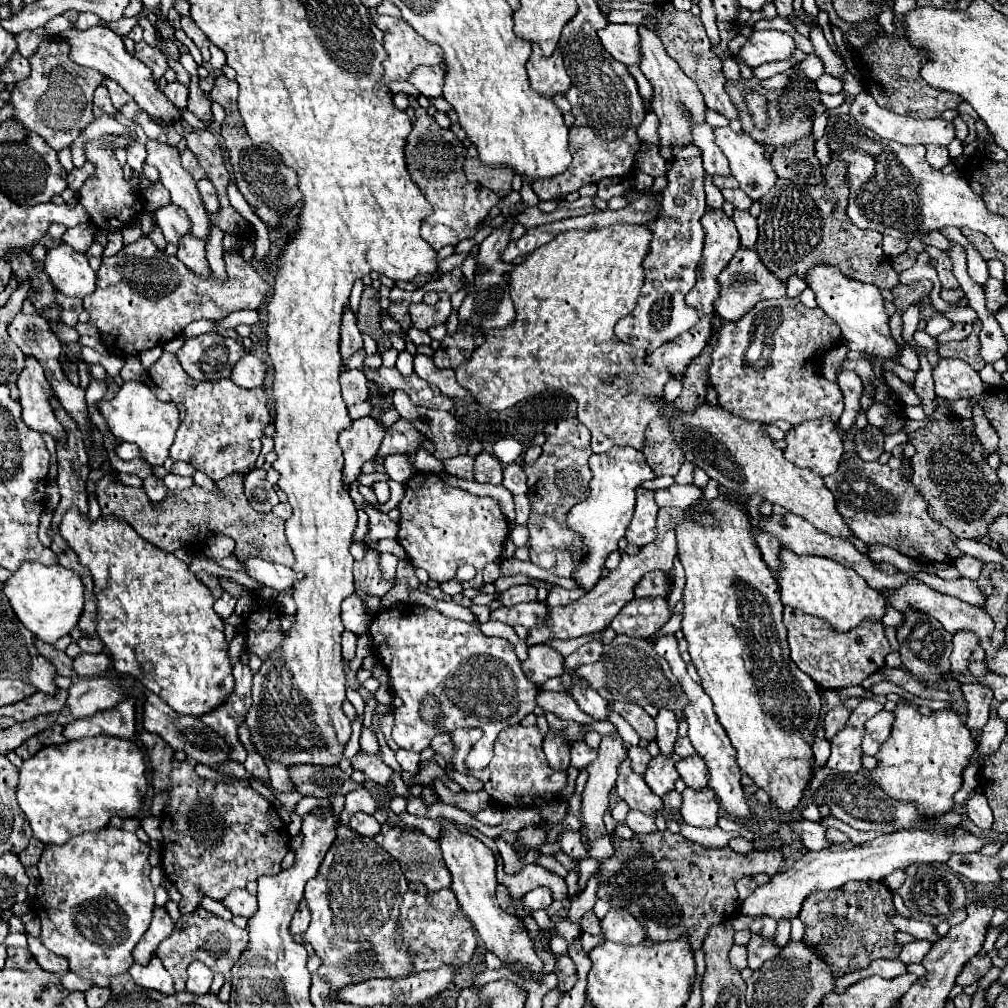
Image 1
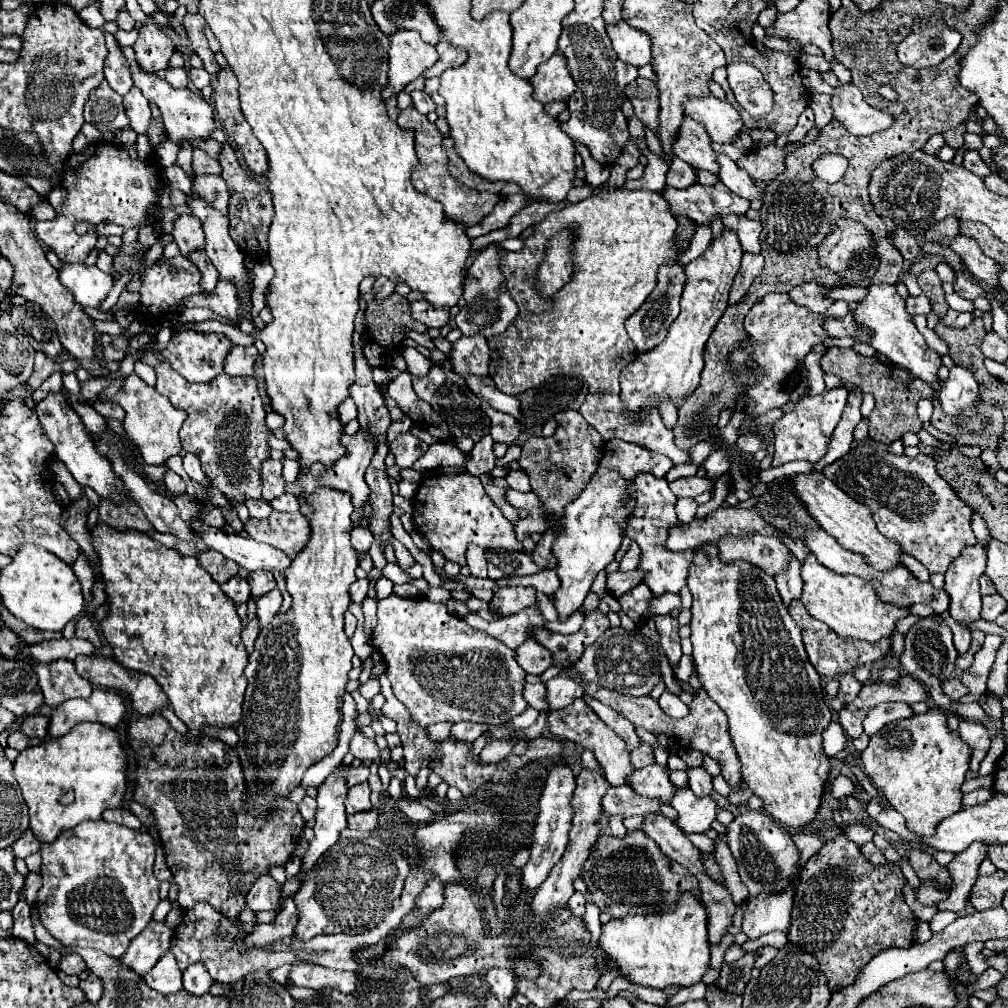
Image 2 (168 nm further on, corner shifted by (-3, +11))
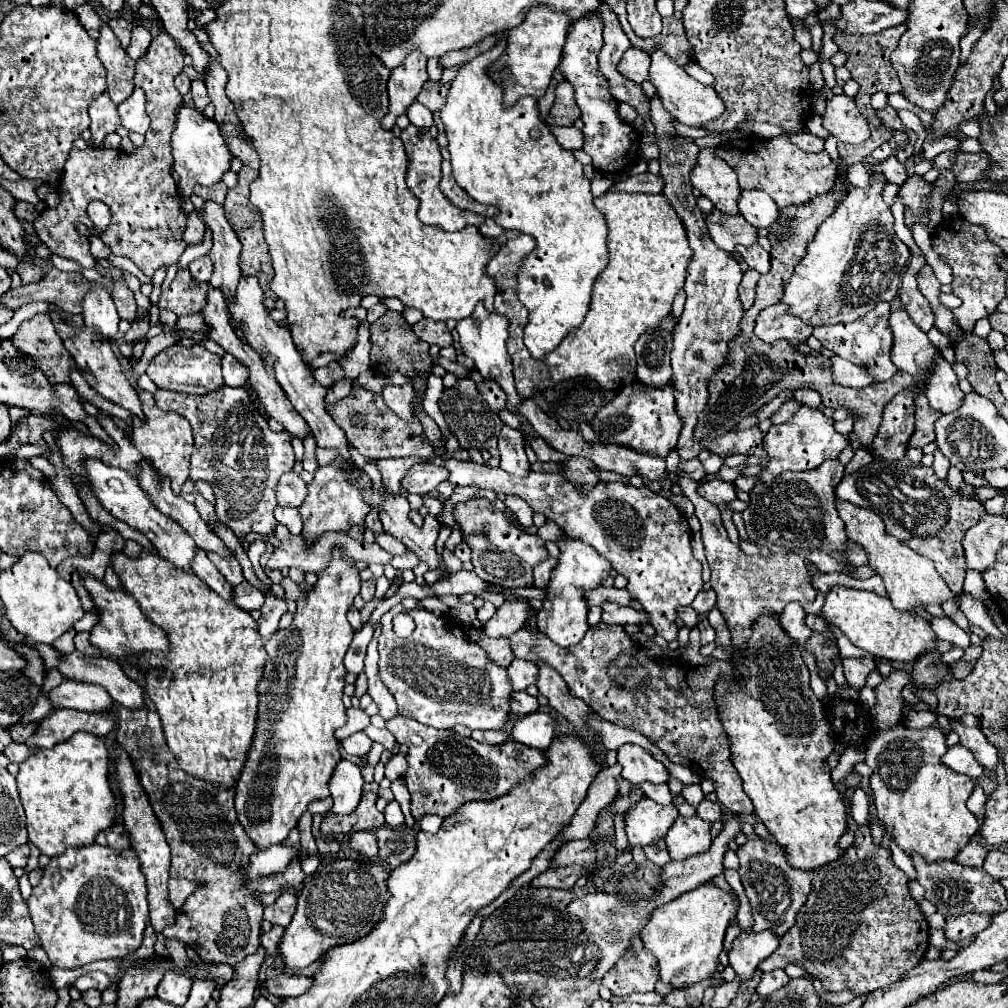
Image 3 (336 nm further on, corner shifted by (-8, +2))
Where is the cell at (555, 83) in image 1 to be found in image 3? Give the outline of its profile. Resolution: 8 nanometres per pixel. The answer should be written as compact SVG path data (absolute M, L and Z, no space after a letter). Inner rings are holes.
M561 81L555 89L555 105L543 121L551 127L569 127L575 119L579 119L579 107L575 103L573 87L567 81Z

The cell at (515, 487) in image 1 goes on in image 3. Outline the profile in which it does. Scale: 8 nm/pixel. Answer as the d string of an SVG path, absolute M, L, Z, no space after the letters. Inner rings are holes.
M509 495L509 497L505 499L505 505L507 505L507 509L519 519L521 525L525 525L525 527L531 527L531 525L533 525L533 509L531 509L521 497Z

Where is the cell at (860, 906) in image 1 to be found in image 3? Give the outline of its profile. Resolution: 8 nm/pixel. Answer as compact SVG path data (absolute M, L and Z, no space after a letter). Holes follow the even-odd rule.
M871 823L861 825L855 831L855 843L839 857L837 861L817 869L813 877L813 889L797 913L797 923L781 937L777 951L759 963L759 971L785 969L789 963L795 963L821 979L827 991L853 989L855 995L865 991L875 991L889 987L899 981L911 967L915 967L929 947L929 925L919 911L917 901L909 893L907 875L893 863L891 851L875 845L871 835Z

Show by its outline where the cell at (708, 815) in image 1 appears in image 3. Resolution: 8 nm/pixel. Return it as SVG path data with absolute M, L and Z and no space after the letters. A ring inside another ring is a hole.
M677 817L675 825L669 829L665 843L667 853L673 861L683 861L691 855L705 853L711 847L711 823L695 817Z

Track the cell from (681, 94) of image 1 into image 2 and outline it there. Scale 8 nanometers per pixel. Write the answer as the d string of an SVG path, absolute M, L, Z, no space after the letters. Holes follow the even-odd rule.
M684 116L678 136L674 136L672 152L694 168L718 174L716 154L710 144L712 140L710 136L706 136L706 128L702 128L702 124L698 124L696 120L690 120L690 116Z

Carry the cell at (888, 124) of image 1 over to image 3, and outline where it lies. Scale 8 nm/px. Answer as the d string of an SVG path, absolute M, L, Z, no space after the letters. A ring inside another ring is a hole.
M833 95L827 101L821 119L823 119L823 127L841 143L859 145L871 135L867 121L857 111L855 101L847 95Z

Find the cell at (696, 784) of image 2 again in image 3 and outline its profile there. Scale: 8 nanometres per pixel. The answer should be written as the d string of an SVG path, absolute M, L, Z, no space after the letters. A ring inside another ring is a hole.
M703 799L703 801L699 803L699 807L697 807L697 815L699 815L699 817L703 817L703 821L717 823L717 821L721 821L723 811L721 811L721 807L719 807L717 803Z

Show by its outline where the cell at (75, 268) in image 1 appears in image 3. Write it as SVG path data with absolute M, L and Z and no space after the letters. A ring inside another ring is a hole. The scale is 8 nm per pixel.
M93 283L91 291L81 301L81 305L83 305L83 317L85 317L87 327L95 329L97 333L101 333L107 339L117 337L121 317L117 315L117 309L115 309L107 289L101 283Z

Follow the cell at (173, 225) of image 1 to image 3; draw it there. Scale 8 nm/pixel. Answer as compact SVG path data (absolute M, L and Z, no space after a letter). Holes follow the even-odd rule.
M201 257L201 259L195 259L191 265L189 265L189 271L191 271L191 277L195 281L209 281L211 277L211 259L209 257Z

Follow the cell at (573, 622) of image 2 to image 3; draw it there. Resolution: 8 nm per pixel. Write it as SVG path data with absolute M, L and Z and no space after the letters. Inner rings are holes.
M505 601L483 625L487 637L511 637L529 619L531 609L523 601Z

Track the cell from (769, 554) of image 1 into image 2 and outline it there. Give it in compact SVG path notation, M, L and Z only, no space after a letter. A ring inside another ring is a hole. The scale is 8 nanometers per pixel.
M790 556L790 568L786 568L786 572L782 572L782 576L776 576L776 584L778 584L778 592L786 606L790 604L790 600L800 596L800 592L802 592L800 562L794 556Z

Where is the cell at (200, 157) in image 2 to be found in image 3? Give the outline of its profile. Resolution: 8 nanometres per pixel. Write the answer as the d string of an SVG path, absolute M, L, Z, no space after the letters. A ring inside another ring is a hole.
M219 181L217 185L211 185L211 187L199 187L199 185L195 185L193 191L195 191L195 195L199 195L199 197L203 197L203 199L209 199L209 201L215 201L215 203L223 205L227 187L225 187L223 181Z

